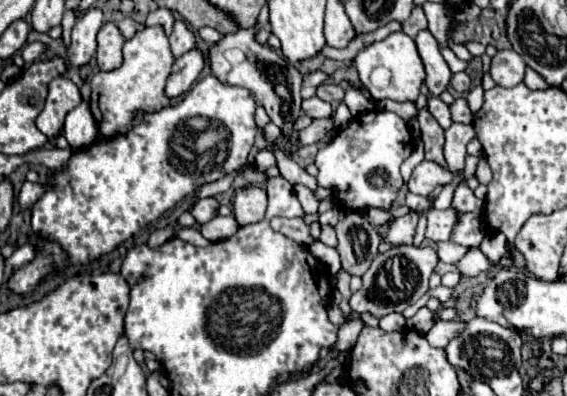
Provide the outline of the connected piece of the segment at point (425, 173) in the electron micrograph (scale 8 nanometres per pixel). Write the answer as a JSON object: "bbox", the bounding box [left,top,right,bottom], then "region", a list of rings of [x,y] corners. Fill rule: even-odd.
{"bbox":[408,160,454,196],"region":[[[424,160],[414,168],[414,172],[408,180],[408,190],[412,194],[428,196],[438,184],[449,184],[453,178],[454,175],[448,170],[444,170],[442,166]]]}

